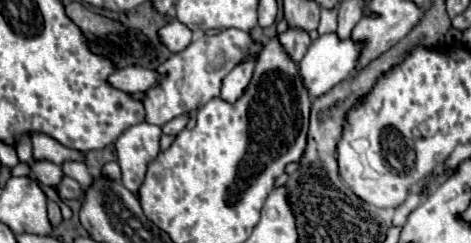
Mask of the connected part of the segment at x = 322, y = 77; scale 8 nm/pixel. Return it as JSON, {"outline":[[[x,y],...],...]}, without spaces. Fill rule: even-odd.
{"outline":[[[330,32],[330,34],[322,34],[318,36],[308,52],[304,54],[304,58],[300,60],[300,72],[302,72],[302,80],[310,92],[312,98],[316,96],[322,96],[326,94],[330,88],[334,88],[334,84],[346,80],[352,70],[358,66],[358,58],[360,58],[360,52],[364,48],[364,42],[356,42],[352,38],[346,38],[346,40],[340,40],[336,32]]]}

